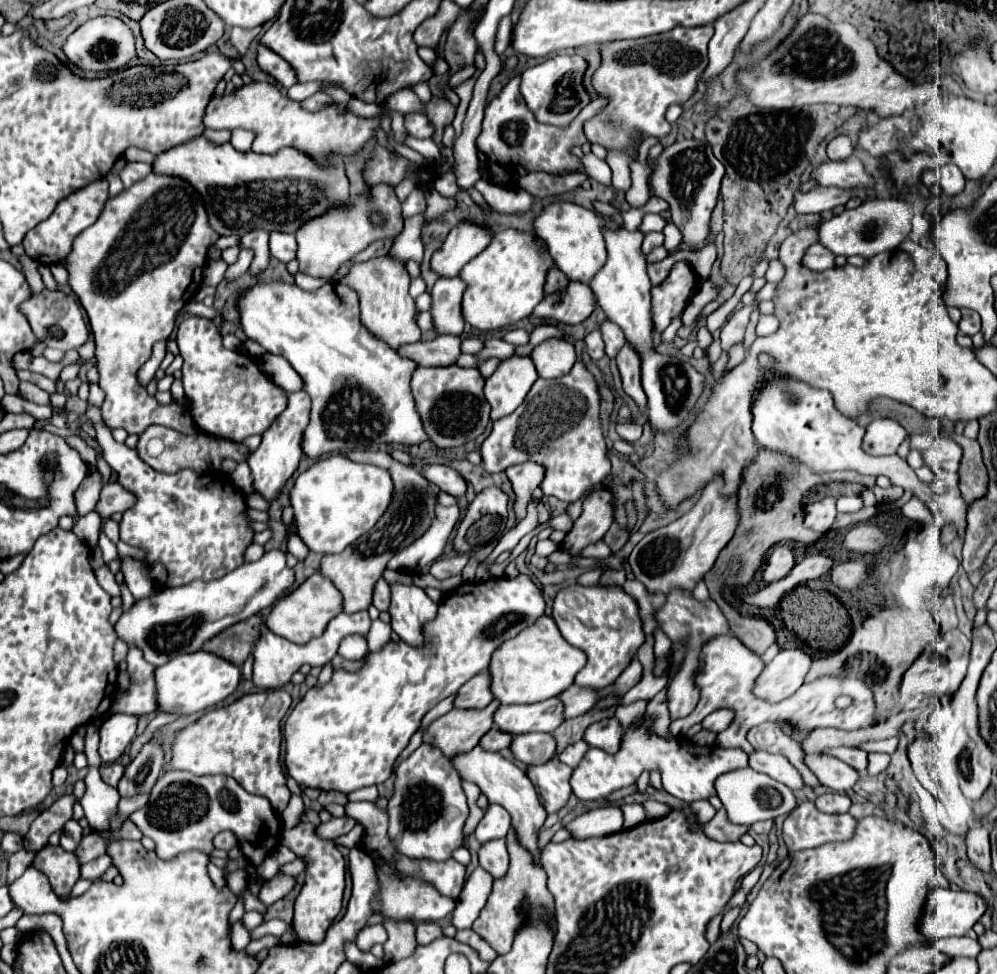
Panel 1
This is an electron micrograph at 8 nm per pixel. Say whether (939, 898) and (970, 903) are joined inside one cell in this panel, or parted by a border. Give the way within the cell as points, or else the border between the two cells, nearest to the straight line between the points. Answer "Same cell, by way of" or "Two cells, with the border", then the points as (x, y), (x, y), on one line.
Same cell, by way of (956, 913)

